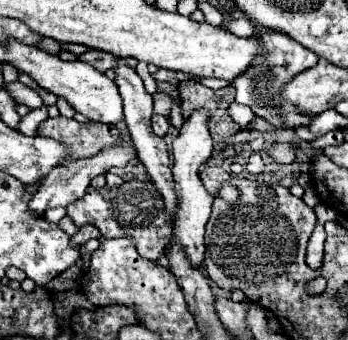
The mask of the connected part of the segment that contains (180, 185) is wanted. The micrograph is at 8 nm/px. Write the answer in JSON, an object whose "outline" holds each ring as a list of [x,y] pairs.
{"outline":[[[198,108],[194,110],[182,124],[178,136],[172,142],[174,154],[174,182],[176,182],[176,196],[178,196],[178,212],[176,212],[176,236],[184,246],[188,260],[192,266],[200,266],[204,260],[204,226],[210,218],[210,208],[214,198],[206,192],[204,184],[198,178],[198,168],[212,156],[212,136],[208,130],[208,110]]]}

